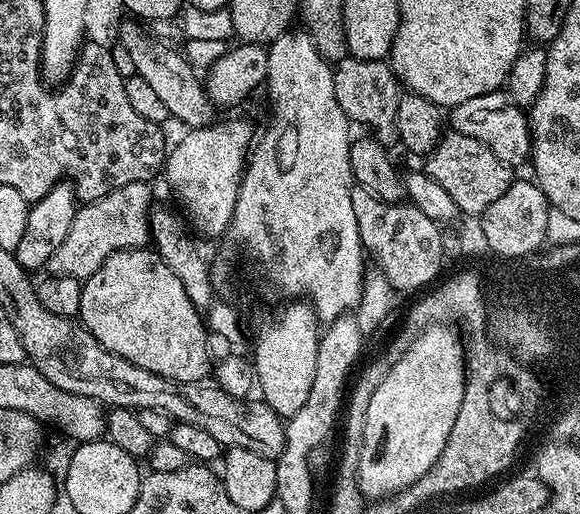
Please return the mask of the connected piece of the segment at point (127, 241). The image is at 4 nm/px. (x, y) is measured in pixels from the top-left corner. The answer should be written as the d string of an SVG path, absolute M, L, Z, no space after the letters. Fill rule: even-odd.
M145 181L128 183L128 187L120 187L108 195L104 195L95 201L88 201L79 204L76 215L72 219L72 227L68 235L64 235L64 240L60 247L56 247L53 252L48 269L55 277L76 277L85 279L96 275L100 267L111 255L120 252L122 249L141 249L150 241L150 215L152 204L150 205L150 188Z

